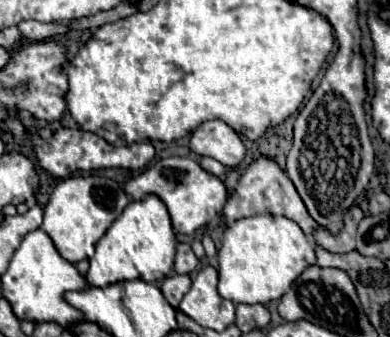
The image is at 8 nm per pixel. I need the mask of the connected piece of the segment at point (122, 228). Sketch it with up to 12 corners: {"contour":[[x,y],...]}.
{"contour":[[129,203],[85,279],[163,281],[177,239],[167,207]]}

